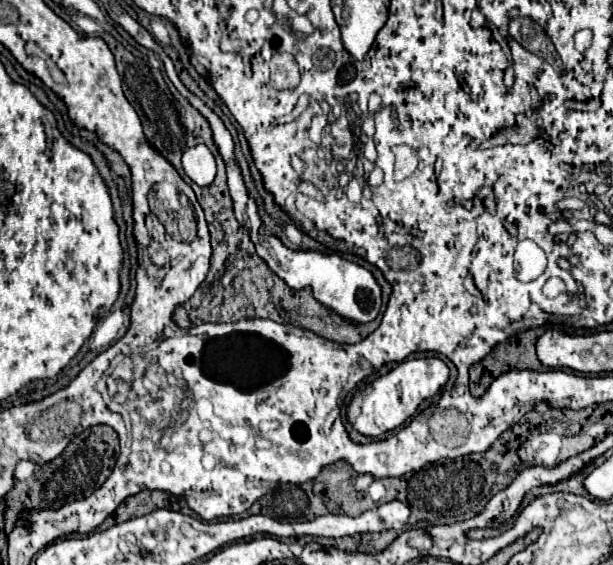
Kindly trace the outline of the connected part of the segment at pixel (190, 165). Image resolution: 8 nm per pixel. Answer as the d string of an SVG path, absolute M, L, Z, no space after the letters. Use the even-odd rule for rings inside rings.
M196 144L188 148L182 156L182 166L186 174L202 188L210 186L216 176L216 160L206 144Z

